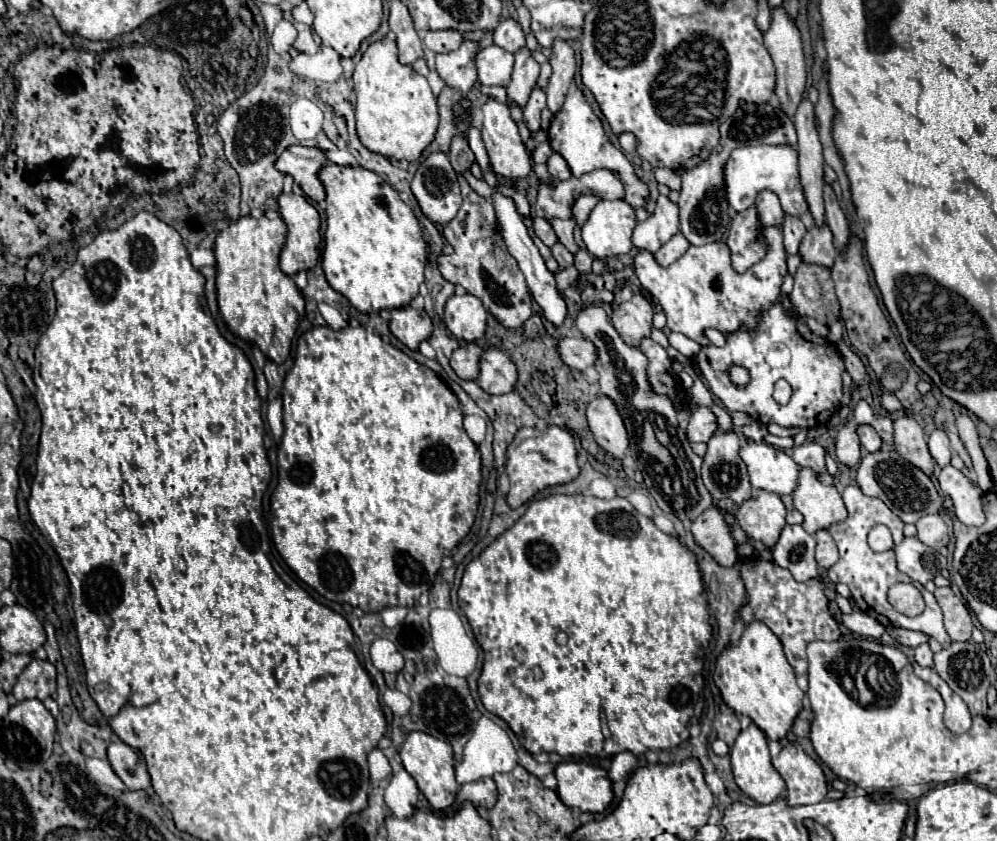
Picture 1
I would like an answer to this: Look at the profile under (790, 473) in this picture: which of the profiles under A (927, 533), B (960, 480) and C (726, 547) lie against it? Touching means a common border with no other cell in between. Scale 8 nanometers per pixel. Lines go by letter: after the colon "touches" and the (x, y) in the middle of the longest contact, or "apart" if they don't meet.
A: apart
B: apart
C: apart

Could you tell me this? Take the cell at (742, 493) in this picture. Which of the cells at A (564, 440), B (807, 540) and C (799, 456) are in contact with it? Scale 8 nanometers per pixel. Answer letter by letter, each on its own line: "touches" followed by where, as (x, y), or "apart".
A: apart
B: apart
C: apart

